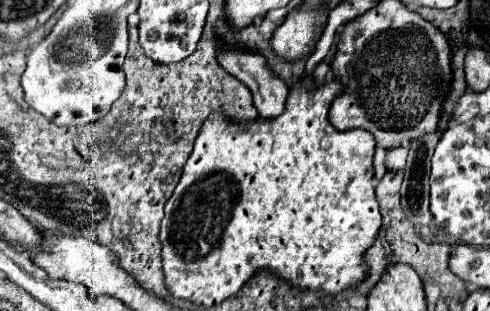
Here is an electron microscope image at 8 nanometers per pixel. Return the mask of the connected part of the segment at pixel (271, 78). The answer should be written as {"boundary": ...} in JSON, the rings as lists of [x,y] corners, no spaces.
{"boundary":[[[218,42],[218,64],[228,72],[232,74],[234,78],[238,78],[242,84],[248,86],[248,90],[252,92],[252,98],[254,98],[254,106],[258,110],[258,114],[262,118],[276,118],[280,112],[284,112],[284,104],[286,104],[286,96],[288,96],[288,86],[282,78],[278,78],[268,66],[266,66],[266,58],[264,54],[256,52],[256,50],[248,50],[248,48],[242,48],[238,44],[230,46],[230,44],[224,44],[224,42]]]}

